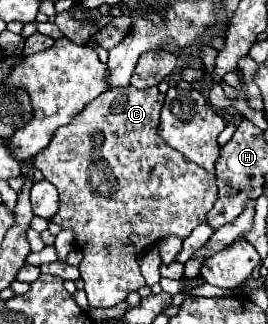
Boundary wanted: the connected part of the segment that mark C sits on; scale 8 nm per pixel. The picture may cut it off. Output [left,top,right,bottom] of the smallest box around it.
[35,85,217,307]

